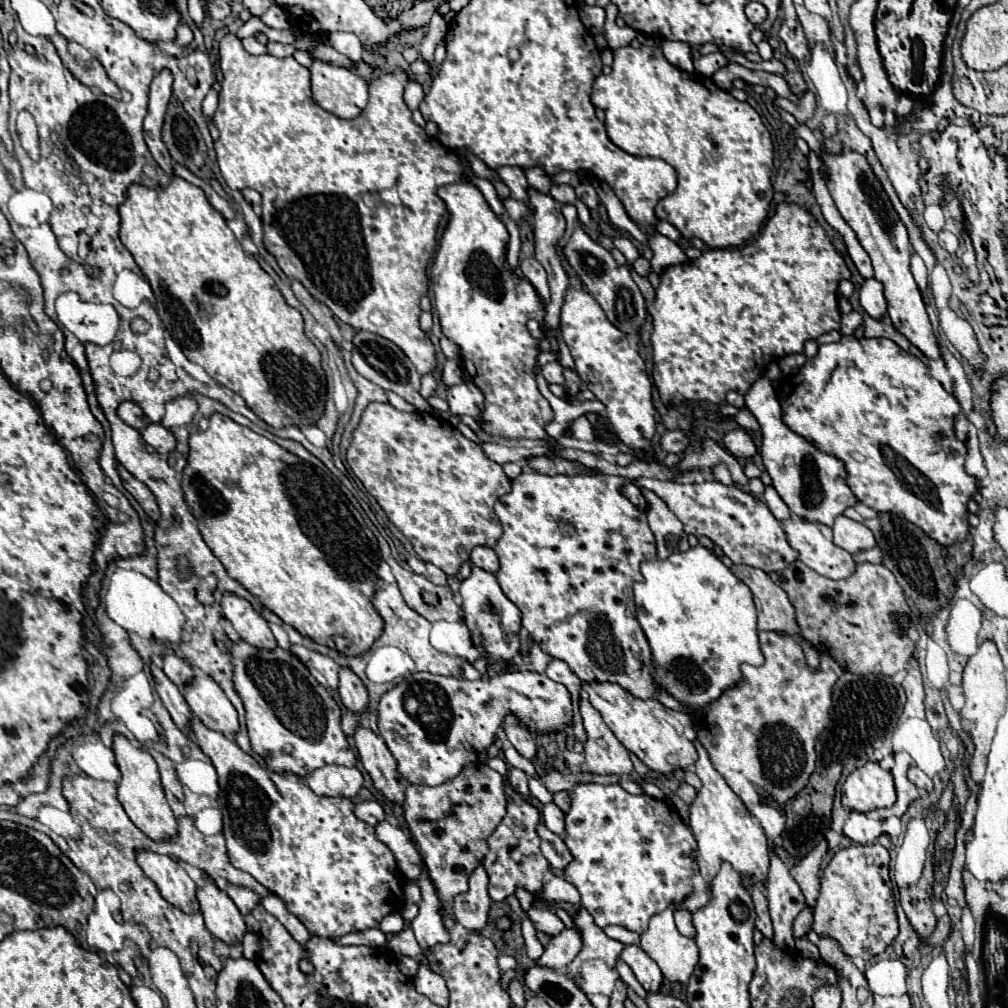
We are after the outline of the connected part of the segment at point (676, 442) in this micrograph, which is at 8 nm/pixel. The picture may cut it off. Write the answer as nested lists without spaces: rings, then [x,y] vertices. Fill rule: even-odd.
[[[665,431],[661,437],[661,449],[667,453],[683,453],[689,445],[689,435],[685,431]]]

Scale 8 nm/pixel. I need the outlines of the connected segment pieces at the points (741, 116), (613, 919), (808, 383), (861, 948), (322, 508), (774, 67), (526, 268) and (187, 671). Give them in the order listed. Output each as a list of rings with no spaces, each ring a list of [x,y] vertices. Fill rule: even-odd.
[[[631,45],[615,49],[613,71],[595,77],[591,101],[603,109],[607,135],[617,147],[639,157],[659,157],[675,167],[679,175],[677,189],[657,203],[657,219],[677,227],[683,237],[699,237],[709,247],[719,249],[741,247],[759,233],[773,199],[773,143],[759,113],[749,103],[741,103],[729,91],[719,89],[711,77],[677,69],[663,57],[659,47],[649,45],[641,45],[639,49]],[[713,151],[717,151],[717,159]],[[759,191],[765,191],[767,197],[759,199]]]
[[[577,783],[573,789],[571,789],[571,809],[565,813],[565,837],[563,837],[567,849],[571,851],[571,857],[573,861],[563,869],[563,877],[565,881],[573,883],[581,895],[581,907],[585,907],[591,915],[593,915],[593,921],[595,925],[599,927],[607,927],[607,925],[619,925],[619,927],[625,927],[627,931],[633,931],[633,933],[643,933],[647,931],[647,923],[649,923],[649,917],[655,915],[655,913],[661,913],[665,911],[667,907],[675,905],[675,923],[677,923],[677,929],[689,937],[689,939],[695,939],[695,927],[691,923],[691,913],[687,909],[681,909],[677,907],[689,893],[693,893],[693,885],[691,885],[691,877],[695,873],[699,873],[699,867],[697,867],[697,861],[691,857],[697,849],[697,843],[695,843],[695,837],[691,833],[691,827],[681,819],[681,815],[677,813],[677,809],[671,805],[669,799],[655,799],[655,797],[649,797],[649,795],[631,795],[627,793],[625,789],[621,789],[619,785],[599,785],[599,783]],[[577,791],[583,791],[585,797],[579,801],[579,809],[577,809]]]
[[[853,335],[841,337],[841,341],[837,341],[837,343],[819,345],[819,353],[813,359],[809,359],[793,379],[789,379],[785,385],[781,383],[777,397],[783,405],[785,423],[791,427],[791,431],[795,431],[797,435],[803,435],[805,439],[811,439],[811,443],[815,443],[821,451],[827,451],[829,455],[843,459],[843,463],[847,467],[847,475],[845,475],[847,485],[851,487],[851,491],[855,493],[857,499],[861,499],[863,503],[873,507],[877,513],[889,511],[889,513],[895,513],[895,515],[903,515],[905,519],[909,519],[911,523],[915,523],[923,531],[927,531],[937,543],[951,545],[951,543],[967,539],[967,531],[969,531],[967,503],[969,503],[971,495],[977,491],[977,481],[971,475],[967,475],[965,469],[963,469],[967,447],[965,447],[963,441],[959,441],[955,437],[955,431],[953,431],[953,417],[959,413],[961,407],[959,407],[959,401],[951,393],[947,393],[937,379],[933,379],[933,375],[929,373],[929,367],[921,359],[903,351],[891,339],[857,339]]]
[[[881,843],[849,845],[833,855],[821,875],[813,931],[837,939],[851,959],[861,957],[869,961],[893,943],[899,935],[899,925],[889,879],[889,851]]]
[[[213,413],[209,417],[209,427],[205,431],[193,431],[189,435],[189,455],[187,455],[187,465],[183,469],[183,491],[185,491],[185,499],[191,507],[193,517],[199,523],[199,533],[205,539],[205,543],[211,547],[213,555],[223,563],[227,575],[235,581],[239,581],[241,585],[247,587],[247,591],[251,591],[255,597],[261,599],[261,603],[273,611],[281,621],[285,621],[287,625],[295,627],[299,633],[309,635],[311,639],[315,639],[317,643],[327,643],[329,647],[335,647],[337,651],[345,653],[345,655],[361,655],[365,653],[373,641],[381,635],[383,631],[383,621],[379,619],[375,607],[373,607],[373,593],[375,593],[375,581],[377,581],[377,567],[379,567],[379,547],[377,547],[377,539],[371,533],[371,529],[365,525],[361,513],[353,507],[353,503],[347,499],[347,495],[341,491],[341,487],[337,485],[337,481],[333,479],[331,471],[325,469],[317,469],[311,463],[299,459],[297,455],[285,451],[283,447],[279,447],[275,441],[251,431],[249,427],[243,427],[239,423],[235,423],[233,419],[221,415],[221,413]]]
[[[772,58],[768,61],[762,61],[762,62],[751,62],[751,63],[755,63],[755,65],[757,65],[757,67],[755,67],[755,69],[751,69],[751,70],[762,70],[762,71],[767,71],[769,73],[781,73],[781,75],[783,75],[783,73],[785,73],[785,67],[783,67],[783,63],[781,63],[781,61],[777,61],[777,59]]]
[[[529,257],[529,259],[521,261],[521,273],[523,273],[523,277],[527,277],[533,283],[533,287],[539,291],[539,295],[547,303],[549,301],[549,283],[547,283],[547,273],[545,273],[543,265],[535,257]]]
[[[167,653],[163,655],[163,673],[179,687],[183,689],[187,679],[193,677],[193,669],[185,663],[185,659],[181,659],[179,655],[175,653]]]

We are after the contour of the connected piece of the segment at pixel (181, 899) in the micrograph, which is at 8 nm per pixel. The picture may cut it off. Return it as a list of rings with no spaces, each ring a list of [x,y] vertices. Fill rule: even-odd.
[[[137,851],[137,863],[143,869],[143,873],[155,881],[161,895],[175,905],[177,909],[185,913],[195,913],[199,909],[199,903],[195,899],[197,885],[193,879],[185,873],[185,869],[169,855],[159,855],[153,851]]]

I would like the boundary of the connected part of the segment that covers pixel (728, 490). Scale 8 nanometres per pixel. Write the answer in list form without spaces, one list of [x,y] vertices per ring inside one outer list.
[[[635,479],[635,483],[659,495],[673,511],[673,515],[683,523],[685,533],[691,533],[695,537],[709,537],[713,543],[721,545],[725,555],[735,565],[745,563],[749,567],[771,573],[783,571],[783,567],[789,567],[797,559],[795,549],[787,543],[787,537],[783,535],[781,523],[773,517],[765,501],[755,499],[751,493],[745,493],[737,487],[727,487],[719,481],[681,485],[659,479]]]

